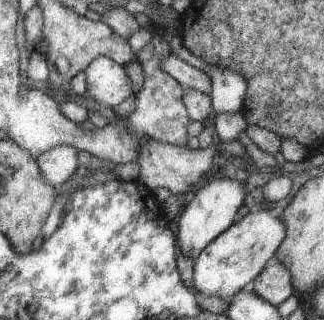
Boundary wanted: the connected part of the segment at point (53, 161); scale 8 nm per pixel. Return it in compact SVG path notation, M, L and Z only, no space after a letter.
M60 145L36 157L42 177L55 188L63 185L75 172L80 162L78 150L67 145Z

